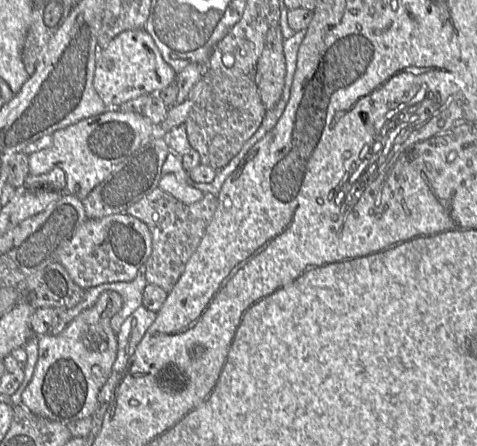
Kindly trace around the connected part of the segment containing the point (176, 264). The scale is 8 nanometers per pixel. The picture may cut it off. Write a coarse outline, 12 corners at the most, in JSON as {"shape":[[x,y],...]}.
{"shape":[[156,187],[127,209],[151,232],[147,283],[173,289],[217,198]]}

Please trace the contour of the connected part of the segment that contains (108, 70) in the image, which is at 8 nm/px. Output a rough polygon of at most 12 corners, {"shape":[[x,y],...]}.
{"shape":[[143,28],[96,49],[108,108],[158,94],[177,73]]}

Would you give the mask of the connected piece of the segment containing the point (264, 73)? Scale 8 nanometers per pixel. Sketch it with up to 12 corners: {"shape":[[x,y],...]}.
{"shape":[[279,21],[267,33],[253,78],[266,111],[285,82]]}

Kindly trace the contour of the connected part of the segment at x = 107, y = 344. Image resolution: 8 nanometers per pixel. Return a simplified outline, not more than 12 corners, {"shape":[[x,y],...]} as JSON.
{"shape":[[105,291],[39,337],[24,407],[66,425],[93,415],[117,357]]}

